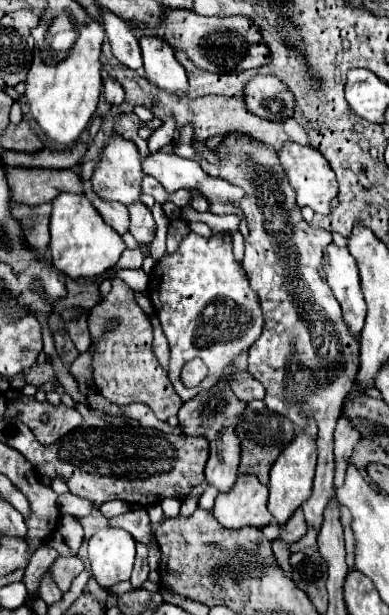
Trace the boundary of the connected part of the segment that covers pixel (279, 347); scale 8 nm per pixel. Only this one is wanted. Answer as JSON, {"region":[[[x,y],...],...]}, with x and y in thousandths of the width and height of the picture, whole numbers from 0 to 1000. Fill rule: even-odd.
{"region":[[[478,203],[468,213],[458,213],[458,223],[447,229],[447,249],[488,259],[509,259],[530,285],[581,291],[586,298],[602,298],[607,304],[622,304],[632,311],[632,324],[612,330],[612,340],[627,343],[643,379],[632,385],[632,411],[622,421],[622,431],[643,450],[648,470],[668,483],[668,496],[679,506],[679,538],[668,551],[638,567],[638,603],[653,616],[663,616],[679,633],[684,646],[679,655],[694,668],[715,668],[720,675],[735,675],[756,685],[761,694],[781,698],[792,681],[807,681],[817,691],[812,707],[812,727],[817,727],[817,756],[812,756],[812,776],[807,776],[807,795],[792,815],[776,818],[776,831],[787,837],[792,857],[823,857],[828,854],[828,834],[848,808],[859,805],[853,779],[859,779],[859,694],[879,672],[879,655],[889,652],[889,642],[900,642],[910,629],[910,616],[920,607],[920,551],[900,545],[900,532],[889,532],[879,519],[879,506],[838,460],[833,441],[828,441],[828,408],[853,392],[853,379],[833,372],[812,372],[792,366],[776,356],[771,337],[756,327],[756,307],[746,307],[746,294],[735,294],[735,278],[725,278],[725,265],[715,265],[715,249],[699,239],[684,239],[679,233],[663,233],[663,226],[643,223],[638,216],[586,213],[576,220],[581,233],[571,239],[545,242],[566,259],[555,265],[540,265],[519,246],[499,239],[499,207]]]}

